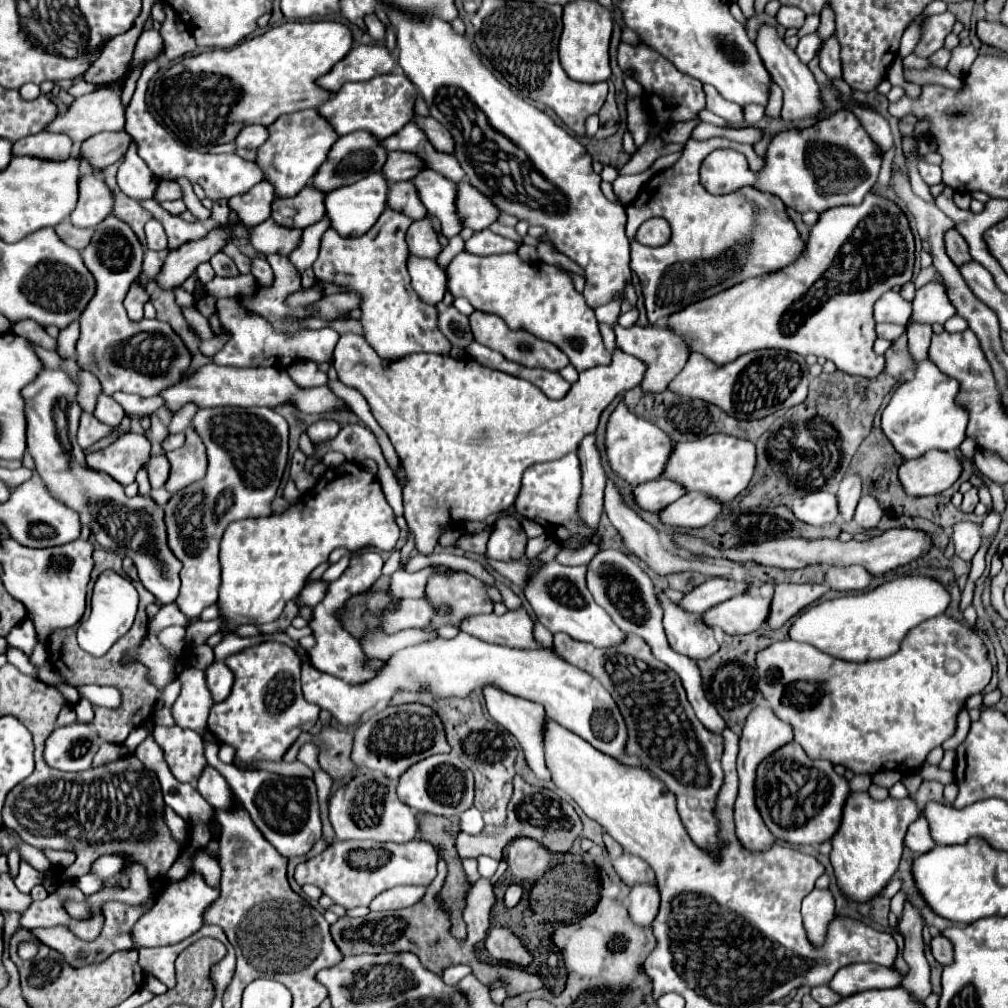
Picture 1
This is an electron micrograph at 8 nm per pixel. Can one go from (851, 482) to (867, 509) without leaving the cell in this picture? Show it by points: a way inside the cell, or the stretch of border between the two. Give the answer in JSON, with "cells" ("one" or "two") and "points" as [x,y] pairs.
{"cells":"two","points":[[853,525],[853,517],[863,493]]}

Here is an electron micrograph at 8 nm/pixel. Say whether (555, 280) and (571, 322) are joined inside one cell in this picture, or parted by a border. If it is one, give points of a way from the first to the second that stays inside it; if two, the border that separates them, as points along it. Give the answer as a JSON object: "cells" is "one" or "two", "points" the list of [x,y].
{"cells":"one","points":[[561,299]]}

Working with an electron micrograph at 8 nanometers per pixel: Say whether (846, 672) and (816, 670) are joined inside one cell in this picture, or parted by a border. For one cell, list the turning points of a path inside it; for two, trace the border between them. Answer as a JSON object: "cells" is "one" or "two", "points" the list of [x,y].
{"cells":"one","points":[[834,673]]}

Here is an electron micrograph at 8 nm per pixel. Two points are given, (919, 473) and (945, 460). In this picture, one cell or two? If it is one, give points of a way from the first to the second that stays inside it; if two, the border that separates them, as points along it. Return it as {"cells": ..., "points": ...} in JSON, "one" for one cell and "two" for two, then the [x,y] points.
{"cells":"one","points":[[934,474]]}

